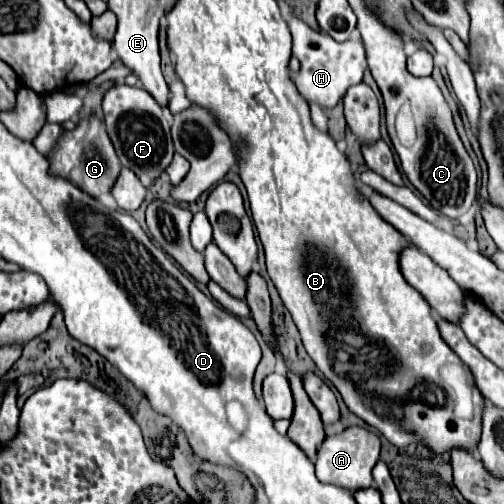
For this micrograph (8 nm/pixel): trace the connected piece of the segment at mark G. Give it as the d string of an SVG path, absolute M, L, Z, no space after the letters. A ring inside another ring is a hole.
M80 119L74 131L64 133L64 137L58 141L56 149L48 155L48 159L52 173L66 177L74 185L88 191L92 197L100 197L102 193L110 191L112 183L120 173L120 161L116 157L112 141L98 119Z

